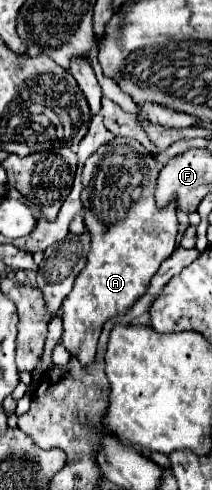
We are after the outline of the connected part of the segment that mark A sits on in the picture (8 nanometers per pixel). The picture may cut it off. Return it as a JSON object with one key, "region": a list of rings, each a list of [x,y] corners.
{"region":[[[134,140],[122,146],[112,142],[104,144],[86,160],[82,172],[82,204],[92,248],[84,270],[78,274],[72,292],[62,304],[62,344],[82,366],[94,362],[98,336],[104,324],[118,314],[126,314],[134,302],[146,294],[152,276],[176,248],[176,206],[170,204],[158,210],[154,202],[156,178],[156,158]]]}

